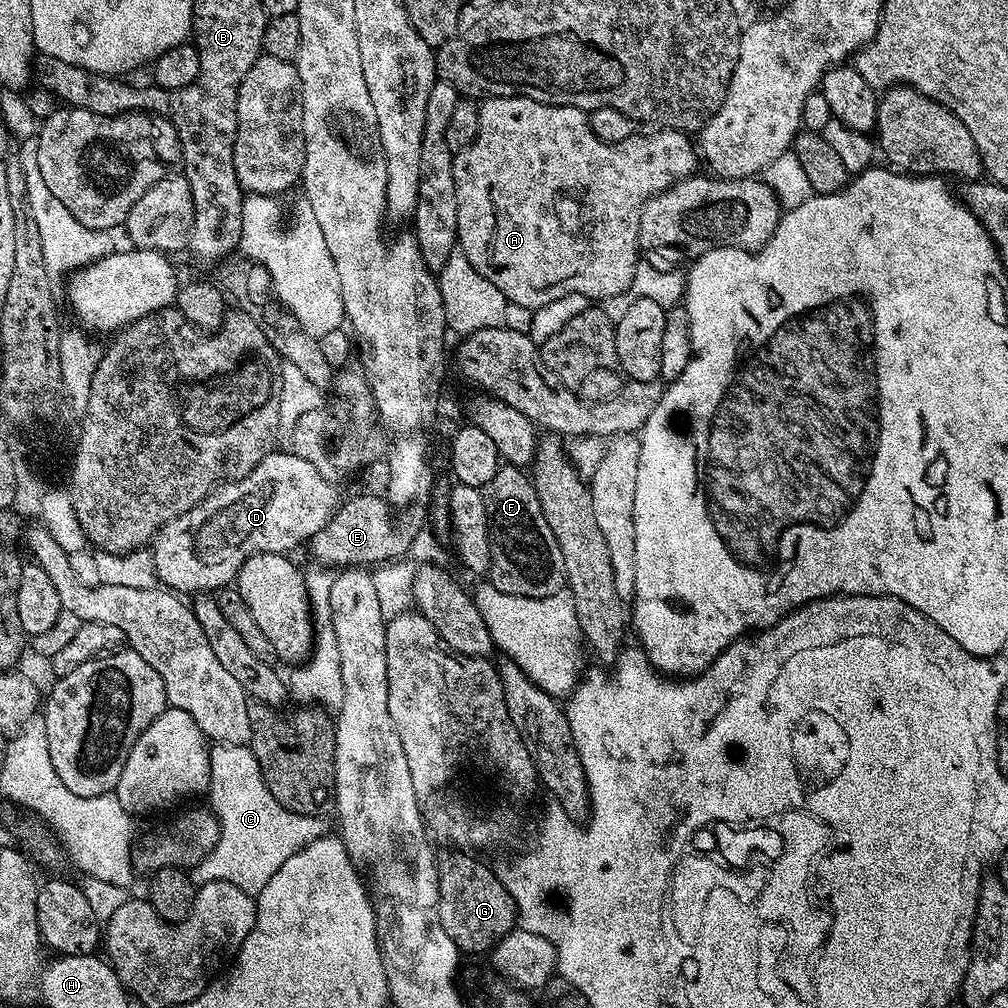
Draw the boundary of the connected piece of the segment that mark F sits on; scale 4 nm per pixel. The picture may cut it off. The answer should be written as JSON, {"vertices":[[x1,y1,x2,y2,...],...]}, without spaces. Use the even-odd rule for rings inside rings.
{"vertices":[[501,466,496,469,496,476,484,484,482,491,486,506,488,541,490,542,490,566,486,573,487,583,495,586,502,594,514,594,539,600,561,591,566,584,562,550,558,550,554,530,550,530,550,526,546,526,546,518,542,514,542,506,538,502,536,489,532,487,531,479,521,469]]}

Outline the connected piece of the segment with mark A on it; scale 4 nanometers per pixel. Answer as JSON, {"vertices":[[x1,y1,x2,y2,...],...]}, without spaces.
{"vertices":[[489,96,480,104,480,125,478,134,470,146,466,146,461,152,455,153,452,158,454,166,454,190,458,202,458,222,456,223,456,239,459,251,465,258,498,290,504,295,505,301,518,306,526,306,530,309,546,306,564,295,578,294,592,302,603,302,610,296,622,294,630,286,638,257,641,255,640,246,640,209,644,204,653,199,657,194,672,188,680,180,693,175,697,171,698,148,693,137,687,132,676,132,673,128,656,130,653,136,625,135,616,143,602,142,594,134,589,113,581,108,571,106,554,106,534,102,525,96]]}

